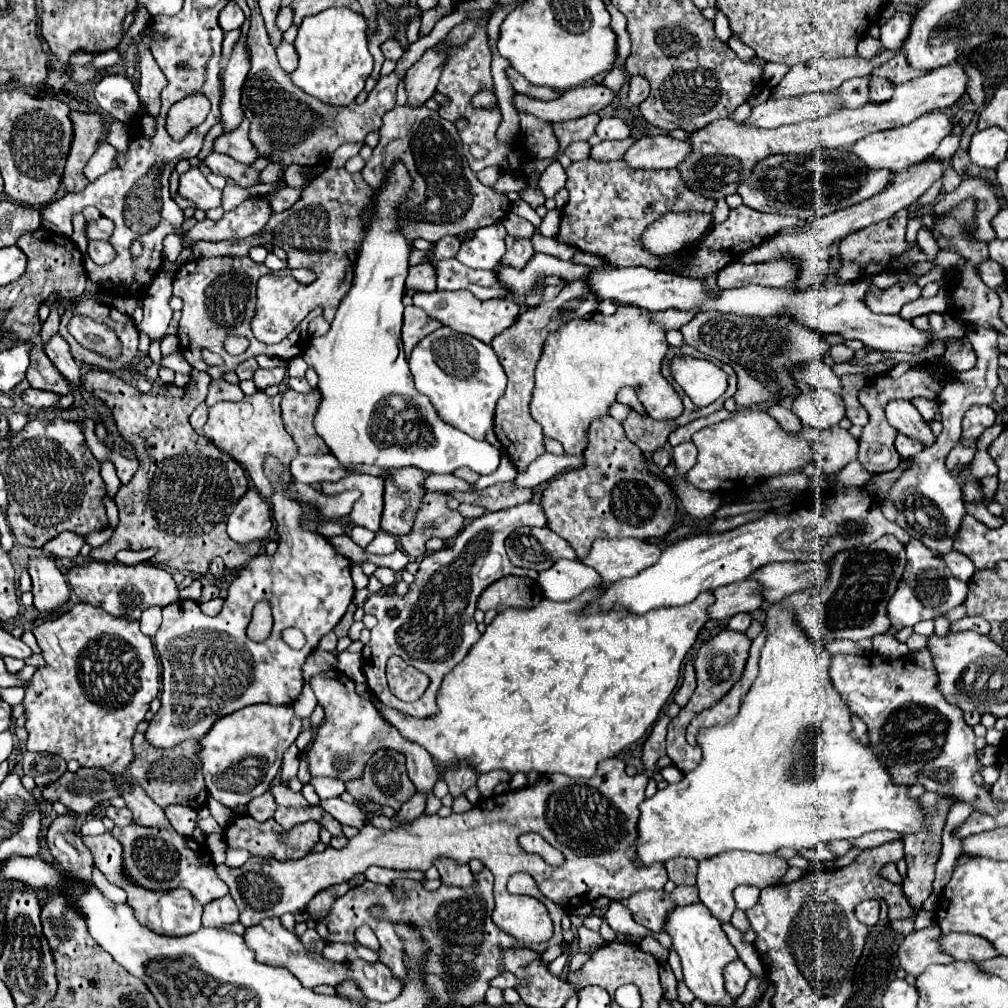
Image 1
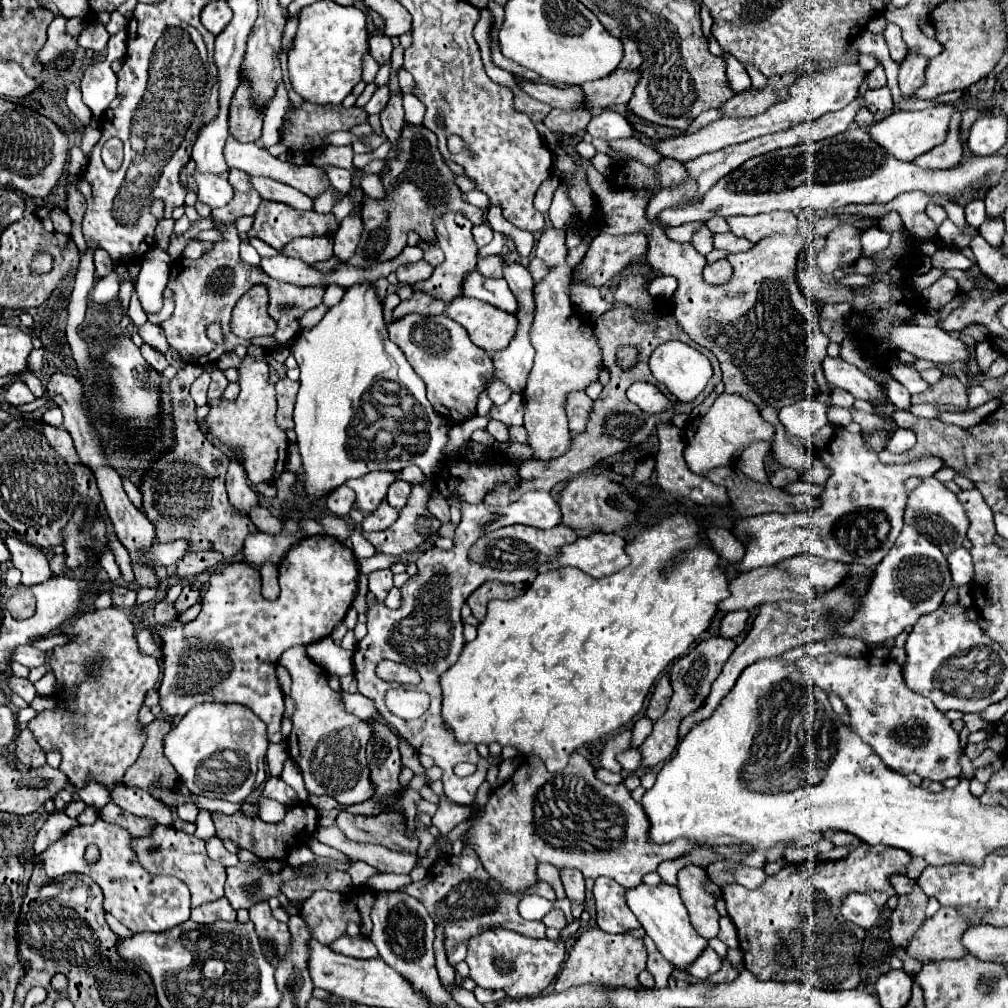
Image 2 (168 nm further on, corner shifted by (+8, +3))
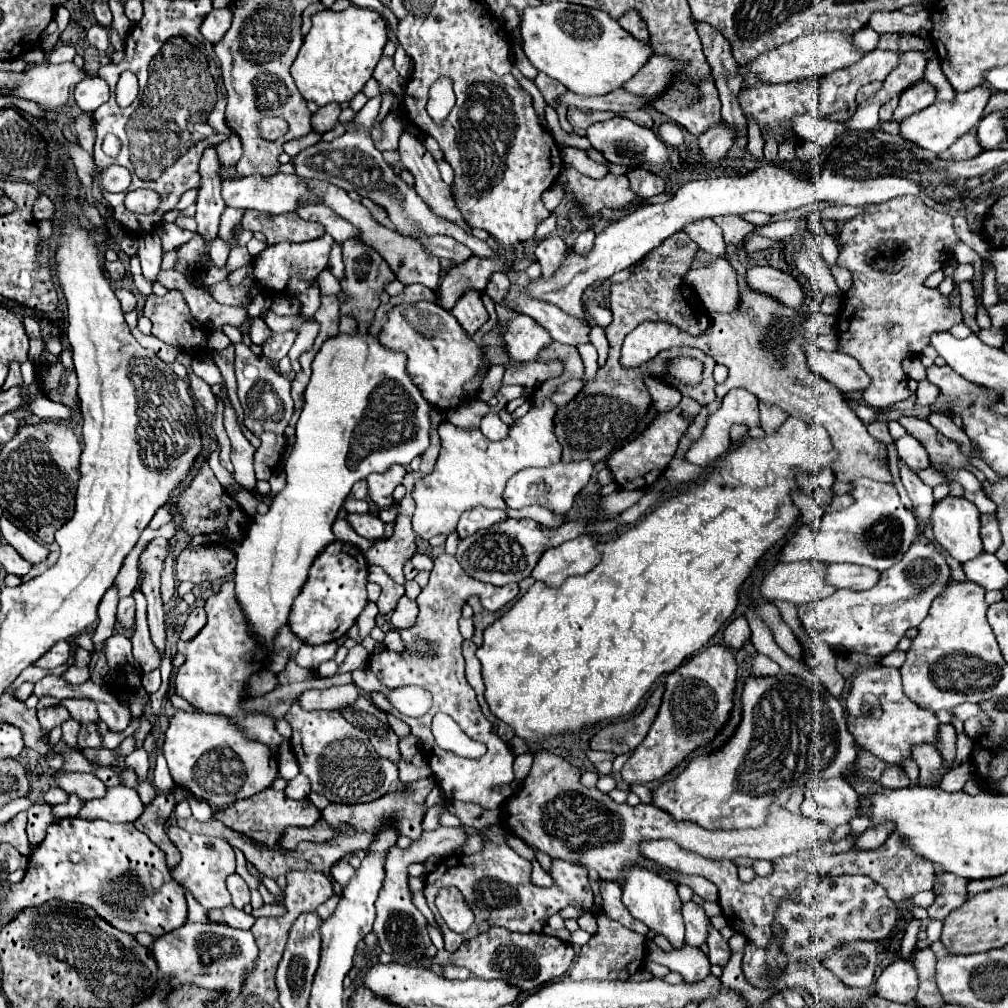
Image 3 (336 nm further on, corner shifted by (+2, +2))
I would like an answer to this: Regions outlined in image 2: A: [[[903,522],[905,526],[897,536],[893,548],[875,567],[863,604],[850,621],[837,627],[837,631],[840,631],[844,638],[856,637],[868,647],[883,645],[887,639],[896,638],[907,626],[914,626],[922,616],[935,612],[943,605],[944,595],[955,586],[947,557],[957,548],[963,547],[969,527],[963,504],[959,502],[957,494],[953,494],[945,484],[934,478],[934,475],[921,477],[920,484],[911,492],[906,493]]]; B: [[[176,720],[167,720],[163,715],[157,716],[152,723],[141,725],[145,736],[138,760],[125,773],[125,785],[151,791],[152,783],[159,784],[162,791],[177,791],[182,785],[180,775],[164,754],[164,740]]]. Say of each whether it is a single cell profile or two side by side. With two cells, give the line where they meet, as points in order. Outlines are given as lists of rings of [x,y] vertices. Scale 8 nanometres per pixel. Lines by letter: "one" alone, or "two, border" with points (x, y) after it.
A: two, border (905, 525), (911, 525), (933, 543), (946, 557)
B: one

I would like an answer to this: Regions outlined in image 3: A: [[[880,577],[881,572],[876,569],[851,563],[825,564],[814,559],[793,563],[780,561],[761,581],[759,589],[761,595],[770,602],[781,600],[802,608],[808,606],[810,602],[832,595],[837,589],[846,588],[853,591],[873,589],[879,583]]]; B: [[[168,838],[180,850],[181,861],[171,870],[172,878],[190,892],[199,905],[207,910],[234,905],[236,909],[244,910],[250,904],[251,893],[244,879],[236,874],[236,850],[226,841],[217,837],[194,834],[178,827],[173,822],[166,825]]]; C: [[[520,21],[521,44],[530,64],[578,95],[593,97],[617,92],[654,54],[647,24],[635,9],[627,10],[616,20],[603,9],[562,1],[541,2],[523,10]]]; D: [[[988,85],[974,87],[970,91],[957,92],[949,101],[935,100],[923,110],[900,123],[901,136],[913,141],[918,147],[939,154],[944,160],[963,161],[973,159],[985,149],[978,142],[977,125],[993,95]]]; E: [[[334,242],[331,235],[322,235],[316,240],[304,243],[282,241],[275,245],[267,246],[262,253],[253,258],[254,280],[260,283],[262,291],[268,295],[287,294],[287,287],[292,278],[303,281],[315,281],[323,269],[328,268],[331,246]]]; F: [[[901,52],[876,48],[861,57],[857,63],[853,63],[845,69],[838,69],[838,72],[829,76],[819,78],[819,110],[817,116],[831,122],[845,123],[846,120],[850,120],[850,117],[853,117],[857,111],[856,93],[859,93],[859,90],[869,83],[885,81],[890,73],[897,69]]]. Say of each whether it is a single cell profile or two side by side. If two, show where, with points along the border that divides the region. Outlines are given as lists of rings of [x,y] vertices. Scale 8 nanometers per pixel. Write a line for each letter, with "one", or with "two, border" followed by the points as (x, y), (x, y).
A: two, border (828, 564), (825, 569), (825, 579), (837, 588)
B: two, border (234, 873), (225, 881), (231, 904)
C: two, border (617, 19), (617, 22), (628, 32), (648, 42)
D: two, border (976, 128), (971, 128), (938, 153)
E: one
F: one

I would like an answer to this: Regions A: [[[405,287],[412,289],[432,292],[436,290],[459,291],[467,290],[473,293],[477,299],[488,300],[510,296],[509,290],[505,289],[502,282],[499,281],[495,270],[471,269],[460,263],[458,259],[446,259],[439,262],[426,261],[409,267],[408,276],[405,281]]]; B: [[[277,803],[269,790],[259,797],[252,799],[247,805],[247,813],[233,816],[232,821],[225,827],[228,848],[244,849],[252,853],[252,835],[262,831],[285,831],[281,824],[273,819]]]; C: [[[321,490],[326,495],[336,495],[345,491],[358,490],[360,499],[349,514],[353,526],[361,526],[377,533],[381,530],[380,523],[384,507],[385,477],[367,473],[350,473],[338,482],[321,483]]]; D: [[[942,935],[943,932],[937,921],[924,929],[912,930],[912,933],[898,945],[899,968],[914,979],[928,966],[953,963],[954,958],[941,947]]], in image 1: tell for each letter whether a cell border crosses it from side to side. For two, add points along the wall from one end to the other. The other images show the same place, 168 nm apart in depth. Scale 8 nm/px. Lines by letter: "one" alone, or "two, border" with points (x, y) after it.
A: two, border (433, 262), (436, 276), (437, 289)
B: two, border (246, 814), (256, 821), (272, 819)
C: one
D: one

